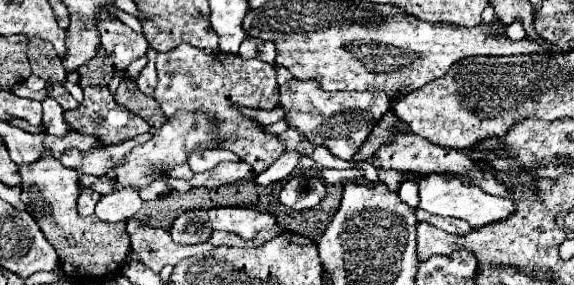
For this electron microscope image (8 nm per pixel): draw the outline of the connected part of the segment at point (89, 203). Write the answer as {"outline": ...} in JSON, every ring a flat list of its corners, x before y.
{"outline":[[85,189,85,193,79,195,79,201,77,201,77,211,81,217,89,217,95,213,95,205,97,201,101,199,99,193,95,193,93,189]]}

